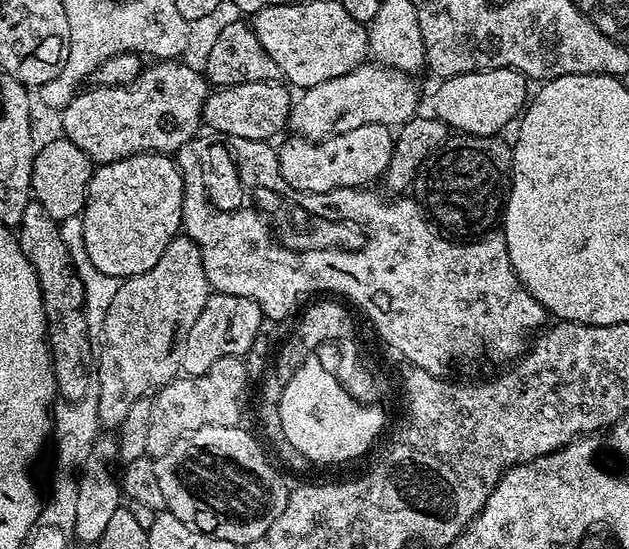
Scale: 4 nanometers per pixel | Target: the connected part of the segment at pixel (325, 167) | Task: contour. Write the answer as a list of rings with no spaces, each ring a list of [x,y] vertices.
[[[363,125],[325,141],[307,141],[295,135],[289,138],[276,154],[282,179],[303,193],[325,193],[335,189],[359,189],[371,186],[371,181],[379,182],[390,163],[394,133],[386,125]]]

